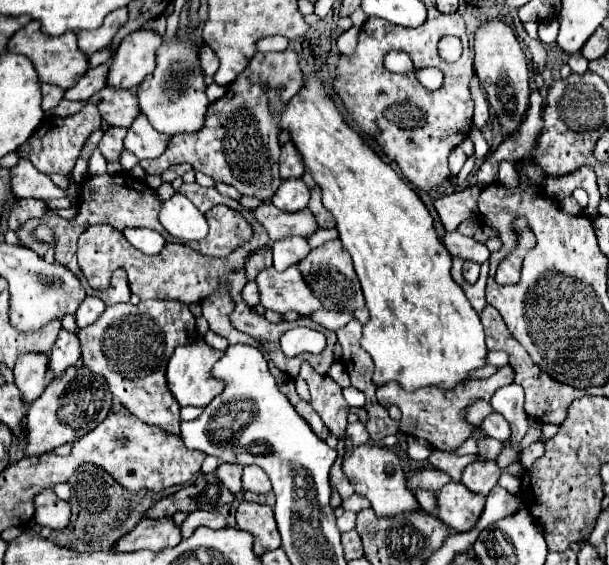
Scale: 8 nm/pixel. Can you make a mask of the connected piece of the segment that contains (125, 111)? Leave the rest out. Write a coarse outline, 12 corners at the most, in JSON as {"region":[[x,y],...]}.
{"region":[[130,90],[96,92],[102,118],[110,126],[130,128],[140,116]]}

